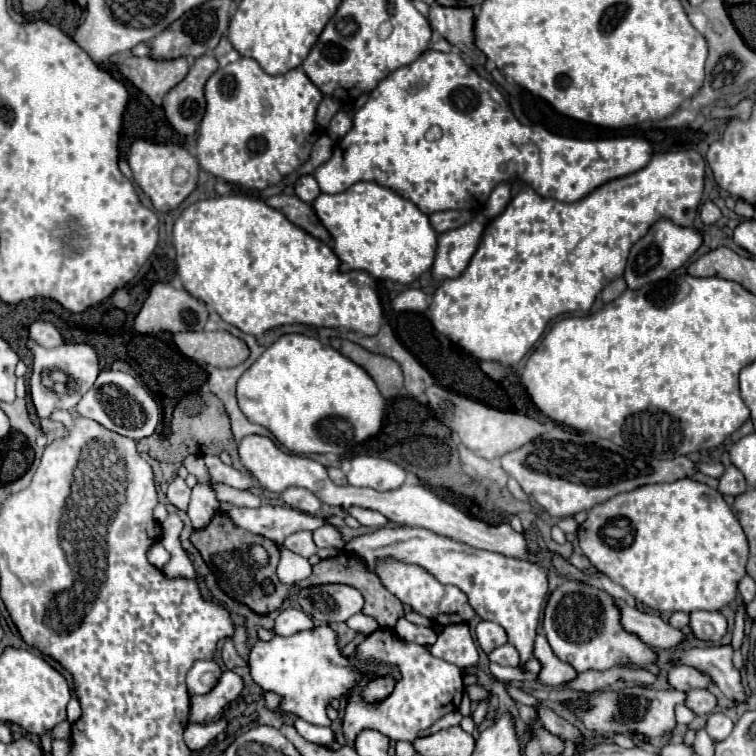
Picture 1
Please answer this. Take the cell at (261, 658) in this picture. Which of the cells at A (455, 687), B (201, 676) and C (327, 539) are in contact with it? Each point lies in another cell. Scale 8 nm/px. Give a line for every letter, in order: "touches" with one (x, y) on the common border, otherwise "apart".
A: touches (372, 703)
B: apart
C: apart

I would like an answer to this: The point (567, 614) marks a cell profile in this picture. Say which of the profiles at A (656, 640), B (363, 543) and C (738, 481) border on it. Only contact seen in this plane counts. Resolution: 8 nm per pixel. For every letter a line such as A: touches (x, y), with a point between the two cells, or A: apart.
A: touches (630, 631)
B: touches (543, 606)
C: apart

